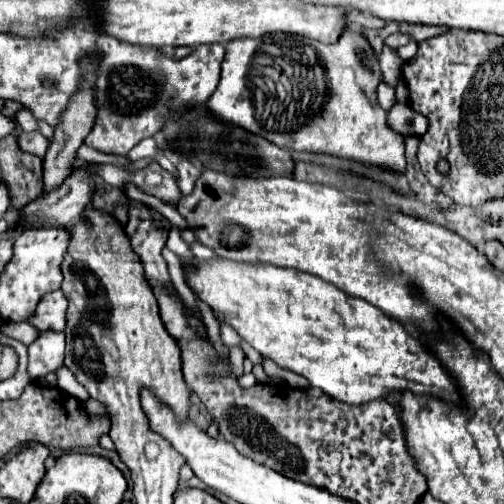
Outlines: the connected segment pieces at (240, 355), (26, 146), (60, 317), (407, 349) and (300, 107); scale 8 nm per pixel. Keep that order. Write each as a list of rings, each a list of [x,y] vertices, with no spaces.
[[[231,347],[229,350],[229,361],[231,364],[232,372],[239,378],[244,374],[243,362],[245,359],[245,354],[240,347]]]
[[[21,132],[19,136],[19,150],[27,152],[27,154],[35,154],[39,158],[45,156],[45,136],[41,132]]]
[[[61,290],[49,292],[43,296],[35,308],[35,312],[25,320],[37,330],[55,330],[63,332],[65,328],[65,312],[67,312],[67,300]]]
[[[219,256],[211,260],[193,258],[193,266],[183,262],[181,268],[187,286],[213,310],[217,320],[229,324],[263,358],[269,358],[277,366],[305,376],[311,386],[321,388],[339,402],[365,404],[375,398],[385,398],[391,394],[391,390],[411,390],[415,394],[427,394],[447,402],[461,400],[455,382],[435,358],[435,354],[431,354],[417,336],[409,334],[401,322],[379,312],[379,308],[367,304],[365,300],[343,294],[339,288],[319,280],[317,276],[293,268],[235,262]]]
[[[345,28],[335,44],[275,32],[255,40],[231,40],[225,50],[219,86],[207,100],[207,110],[217,120],[263,136],[277,146],[289,146],[299,152],[329,152],[339,158],[355,158],[393,172],[405,172],[403,136],[387,124],[387,112],[377,102],[377,86],[383,80],[379,60],[359,28]]]

